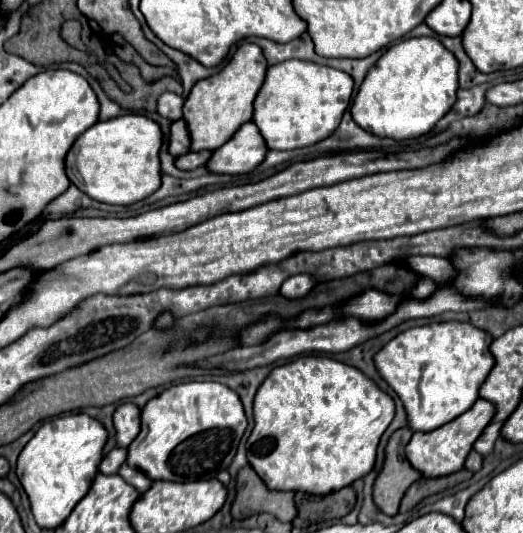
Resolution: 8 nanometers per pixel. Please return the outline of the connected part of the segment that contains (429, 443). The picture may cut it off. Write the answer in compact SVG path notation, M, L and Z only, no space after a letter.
M477 399L469 411L465 411L457 419L449 421L447 425L433 429L429 433L419 433L419 431L413 433L411 443L407 443L407 447L405 447L409 463L417 471L421 471L425 477L441 477L441 475L449 475L449 473L463 469L463 463L465 463L473 443L477 441L481 431L491 423L493 415L495 415L495 405L491 405L485 399Z

